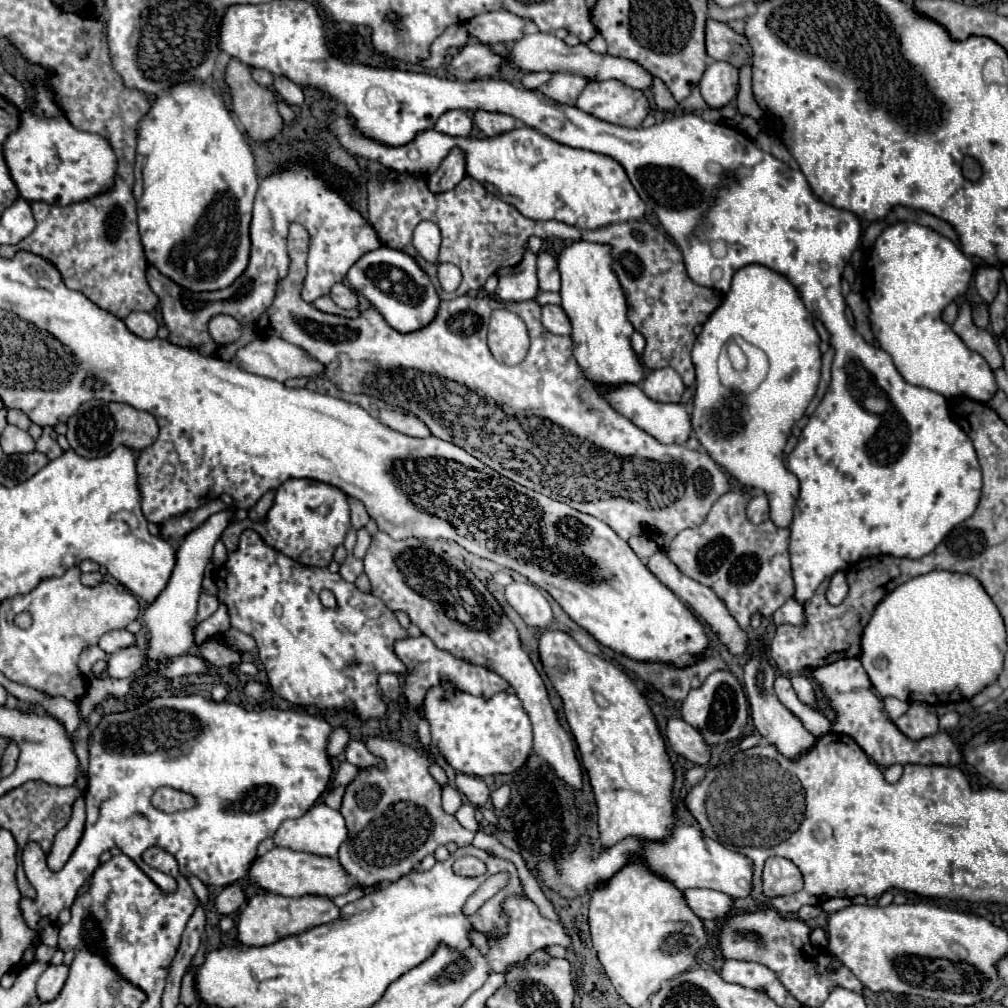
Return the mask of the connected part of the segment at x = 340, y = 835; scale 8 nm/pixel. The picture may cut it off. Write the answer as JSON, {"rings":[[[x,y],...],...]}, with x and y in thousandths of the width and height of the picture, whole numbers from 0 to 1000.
{"rings":[[[313,798],[307,806],[303,806],[303,810],[295,812],[295,813],[283,813],[279,817],[279,821],[273,825],[271,835],[277,841],[287,841],[293,845],[307,845],[307,847],[314,847],[314,849],[330,849],[332,851],[334,843],[342,831],[344,831],[344,819],[342,819],[338,806],[326,802],[324,798]]]}

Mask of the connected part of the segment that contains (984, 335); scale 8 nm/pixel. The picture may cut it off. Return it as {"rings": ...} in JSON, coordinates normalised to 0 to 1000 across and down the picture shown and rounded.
{"rings":[[[959,298],[951,304],[949,317],[945,319],[943,325],[959,341],[959,345],[971,349],[981,359],[981,363],[985,367],[989,367],[993,363],[993,351],[991,351],[991,345],[989,345],[989,337],[979,327],[973,327],[965,321],[963,302]]]}

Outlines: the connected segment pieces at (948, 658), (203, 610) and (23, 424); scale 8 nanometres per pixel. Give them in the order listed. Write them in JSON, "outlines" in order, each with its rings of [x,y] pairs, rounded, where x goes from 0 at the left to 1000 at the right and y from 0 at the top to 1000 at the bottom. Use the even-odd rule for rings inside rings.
{"outlines":[[[[926,565],[890,581],[870,599],[854,631],[852,655],[874,692],[886,690],[898,696],[936,698],[961,694],[979,679],[985,679],[995,665],[997,645],[995,613],[973,577],[963,569]]],[[[201,585],[199,587],[199,593],[197,593],[197,611],[195,611],[195,617],[207,613],[215,603],[217,603],[217,595]]],[[[15,405],[7,407],[7,419],[13,421],[13,423],[17,423],[17,425],[23,425],[23,427],[27,427],[29,421],[31,421],[31,417],[21,407],[15,407]]]]}

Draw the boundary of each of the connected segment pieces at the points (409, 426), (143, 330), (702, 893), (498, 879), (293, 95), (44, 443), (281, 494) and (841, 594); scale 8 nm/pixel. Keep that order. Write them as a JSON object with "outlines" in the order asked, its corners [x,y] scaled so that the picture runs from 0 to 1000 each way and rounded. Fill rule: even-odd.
{"outlines":[[[[376,407],[376,417],[378,417],[382,423],[386,423],[386,425],[398,429],[398,431],[404,431],[404,433],[424,435],[424,433],[428,431],[426,425],[422,425],[422,421],[420,421],[416,415],[408,413],[408,411],[390,409],[390,407]]],[[[130,310],[124,315],[124,321],[138,335],[154,335],[156,333],[156,317],[148,310]]],[[[680,883],[680,893],[697,913],[717,913],[727,903],[727,891],[711,883]]],[[[493,865],[493,867],[489,867],[489,869],[485,869],[485,871],[475,879],[475,883],[463,893],[461,905],[463,905],[463,907],[465,907],[465,905],[471,905],[481,893],[485,893],[489,887],[493,887],[493,885],[503,877],[503,873],[505,873],[505,867],[503,867],[503,865]]],[[[273,75],[273,89],[277,93],[277,97],[289,105],[299,105],[301,103],[301,91],[295,83],[291,83],[289,79],[281,77],[281,75]]],[[[43,425],[43,431],[39,433],[39,437],[35,438],[35,444],[39,446],[39,448],[43,448],[43,450],[47,450],[49,452],[49,456],[55,456],[57,452],[61,452],[61,444],[59,444],[59,440],[55,438],[55,435],[51,433],[51,429],[53,429],[53,425]]],[[[285,476],[277,482],[263,516],[251,518],[249,514],[243,514],[239,518],[229,518],[223,524],[219,538],[227,548],[231,548],[239,528],[249,524],[263,536],[263,540],[303,562],[326,562],[332,544],[340,540],[346,522],[346,496],[336,484],[313,476]]],[[[832,565],[832,567],[828,567],[828,569],[824,571],[822,583],[820,583],[820,595],[822,595],[822,599],[826,599],[826,601],[834,599],[834,597],[838,595],[840,587],[842,587],[840,571],[838,571],[838,567],[836,567],[836,565]]]]}

